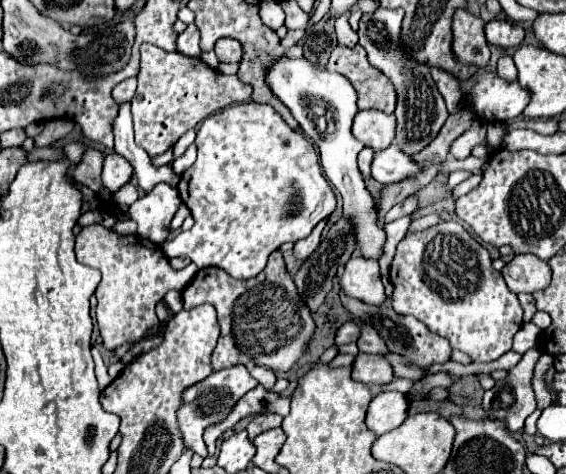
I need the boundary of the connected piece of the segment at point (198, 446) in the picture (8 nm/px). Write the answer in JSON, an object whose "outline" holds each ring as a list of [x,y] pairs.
{"outline":[[[239,364],[239,366],[233,366],[233,368],[219,370],[219,372],[211,374],[209,378],[205,378],[203,382],[187,388],[183,392],[183,402],[185,404],[179,408],[179,428],[183,432],[185,446],[191,446],[201,458],[205,458],[207,456],[207,446],[205,446],[205,440],[203,440],[203,430],[209,424],[223,420],[229,414],[229,410],[233,408],[233,404],[243,394],[247,394],[249,390],[253,390],[257,384],[259,382],[249,376],[249,370]]]}

